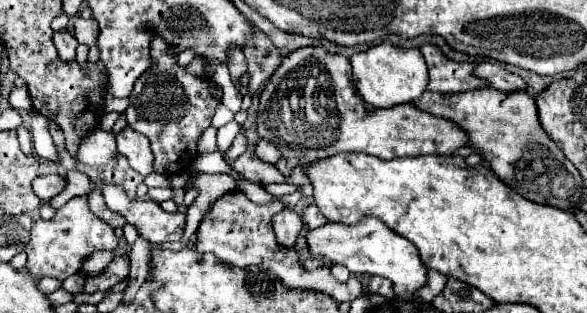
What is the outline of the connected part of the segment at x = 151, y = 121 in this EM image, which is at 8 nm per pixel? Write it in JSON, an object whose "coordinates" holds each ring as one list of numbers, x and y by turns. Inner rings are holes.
{"coordinates":[[153,36,153,58,155,66,147,70,137,82,129,96,129,108,125,110,127,124,149,138,155,156,153,170,157,174,181,172,191,164,197,150,197,140,201,132,211,124,217,100,209,94,209,80,191,76,185,68,177,66,177,56,167,54,167,42]]}

